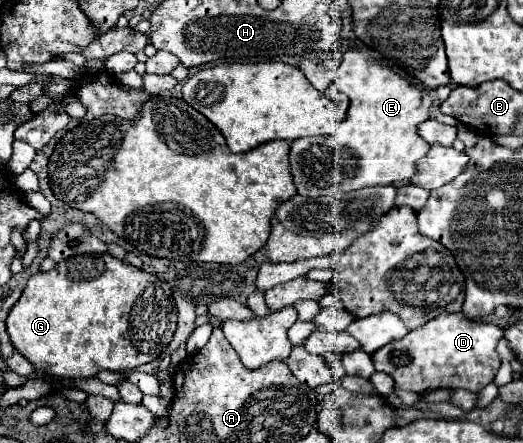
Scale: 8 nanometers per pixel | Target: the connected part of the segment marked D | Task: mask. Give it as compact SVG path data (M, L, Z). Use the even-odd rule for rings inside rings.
M462 313L440 315L422 325L420 329L408 331L400 341L384 345L372 355L376 371L388 373L396 389L426 393L434 389L468 389L478 393L482 387L492 383L500 357L496 343L502 337L502 329L484 321L470 321ZM472 385L472 387L466 387Z

